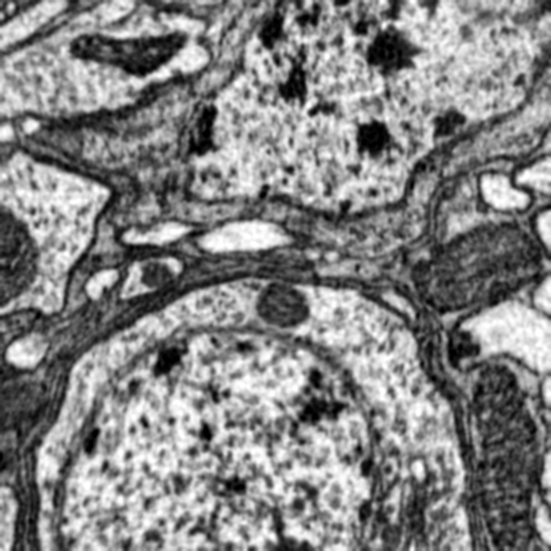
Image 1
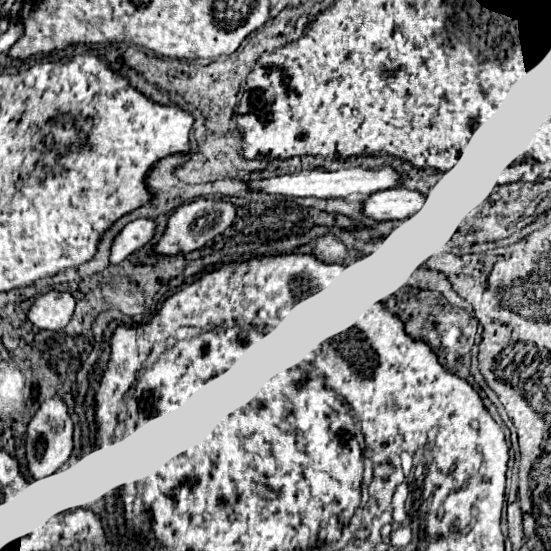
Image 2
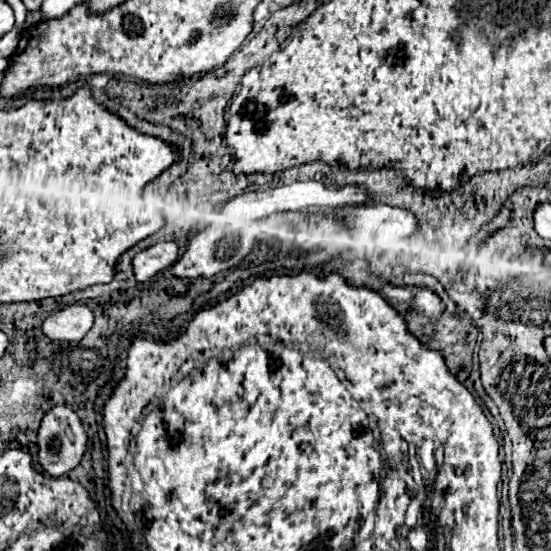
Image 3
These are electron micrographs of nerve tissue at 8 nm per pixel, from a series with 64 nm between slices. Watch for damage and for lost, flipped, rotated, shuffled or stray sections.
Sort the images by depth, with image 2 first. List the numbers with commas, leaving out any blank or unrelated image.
2, 3, 1

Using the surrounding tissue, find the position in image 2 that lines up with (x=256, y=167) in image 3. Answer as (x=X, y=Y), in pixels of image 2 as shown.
(x=256, y=153)

